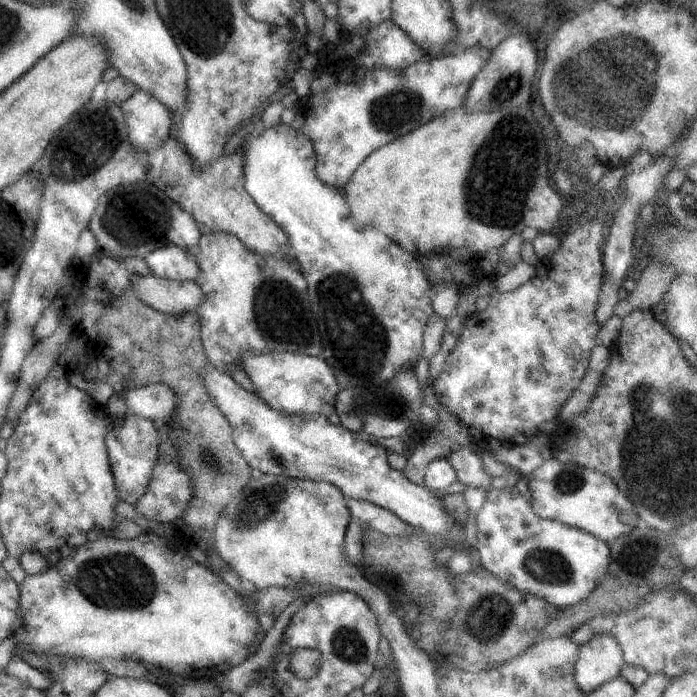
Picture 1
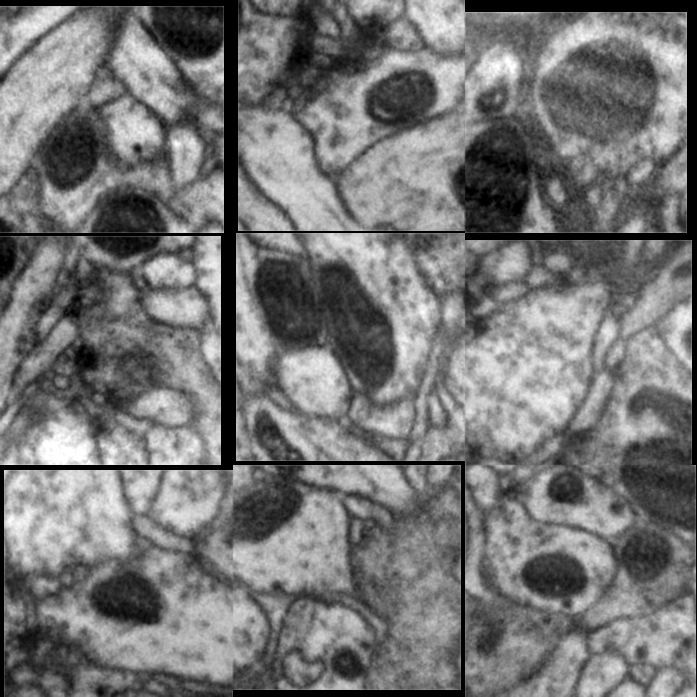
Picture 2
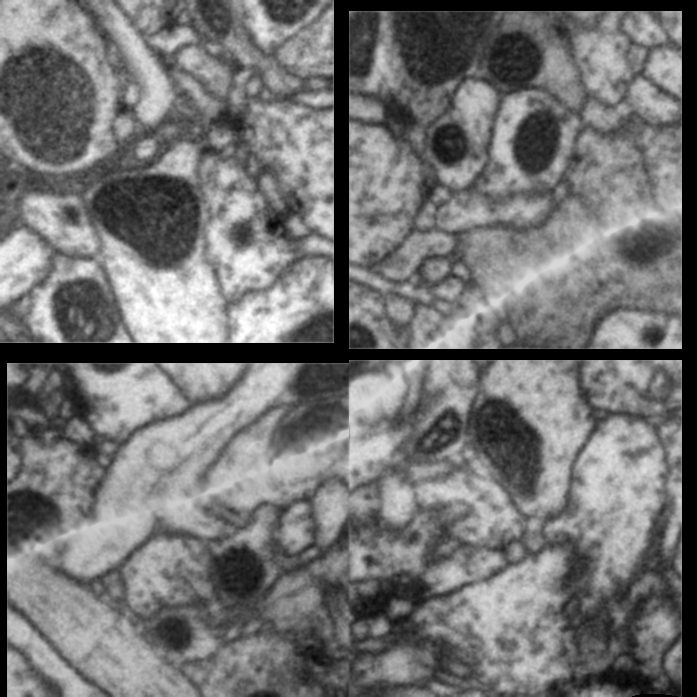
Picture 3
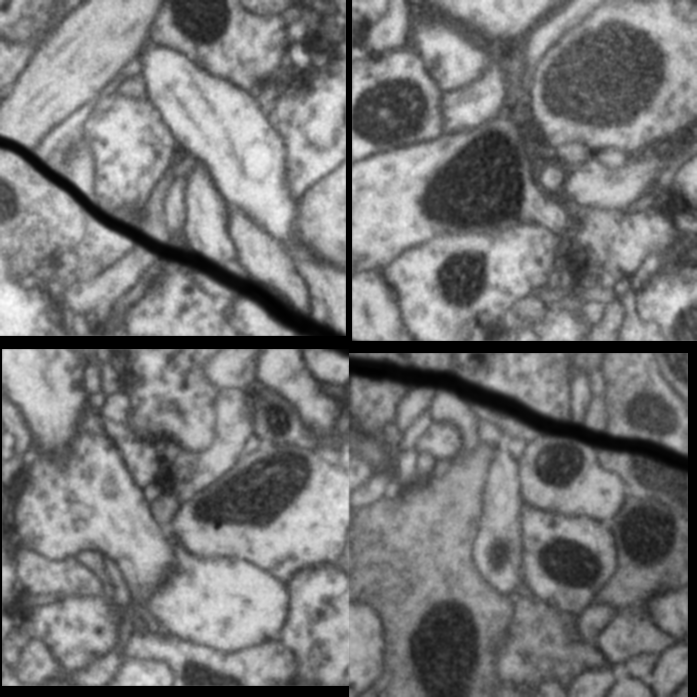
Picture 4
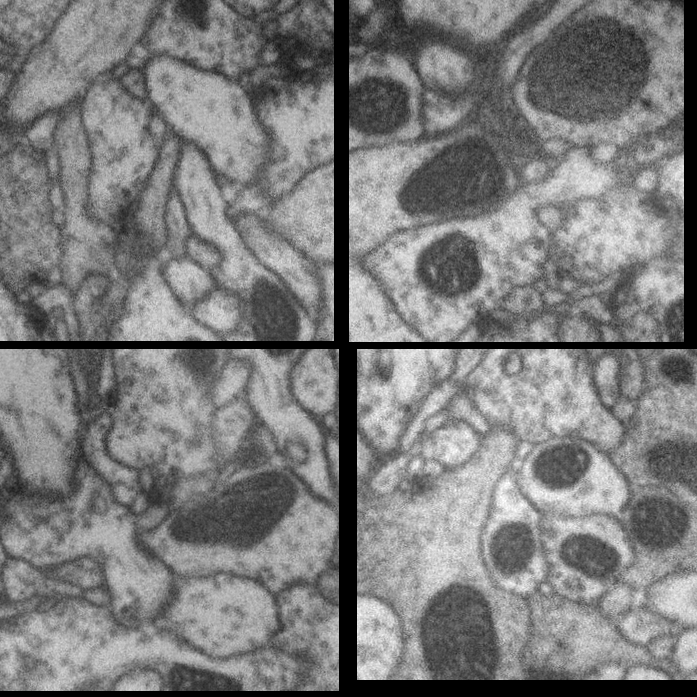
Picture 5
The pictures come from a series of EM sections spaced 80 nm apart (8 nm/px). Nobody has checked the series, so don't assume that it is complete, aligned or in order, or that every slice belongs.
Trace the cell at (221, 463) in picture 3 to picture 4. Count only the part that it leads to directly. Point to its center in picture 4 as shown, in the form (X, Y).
(263, 258)

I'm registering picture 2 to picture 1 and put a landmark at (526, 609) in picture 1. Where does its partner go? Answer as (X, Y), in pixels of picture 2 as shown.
(524, 621)

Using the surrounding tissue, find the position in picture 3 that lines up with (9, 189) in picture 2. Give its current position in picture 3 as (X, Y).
(206, 695)

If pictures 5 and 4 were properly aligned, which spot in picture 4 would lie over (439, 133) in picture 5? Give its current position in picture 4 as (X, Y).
(453, 139)

